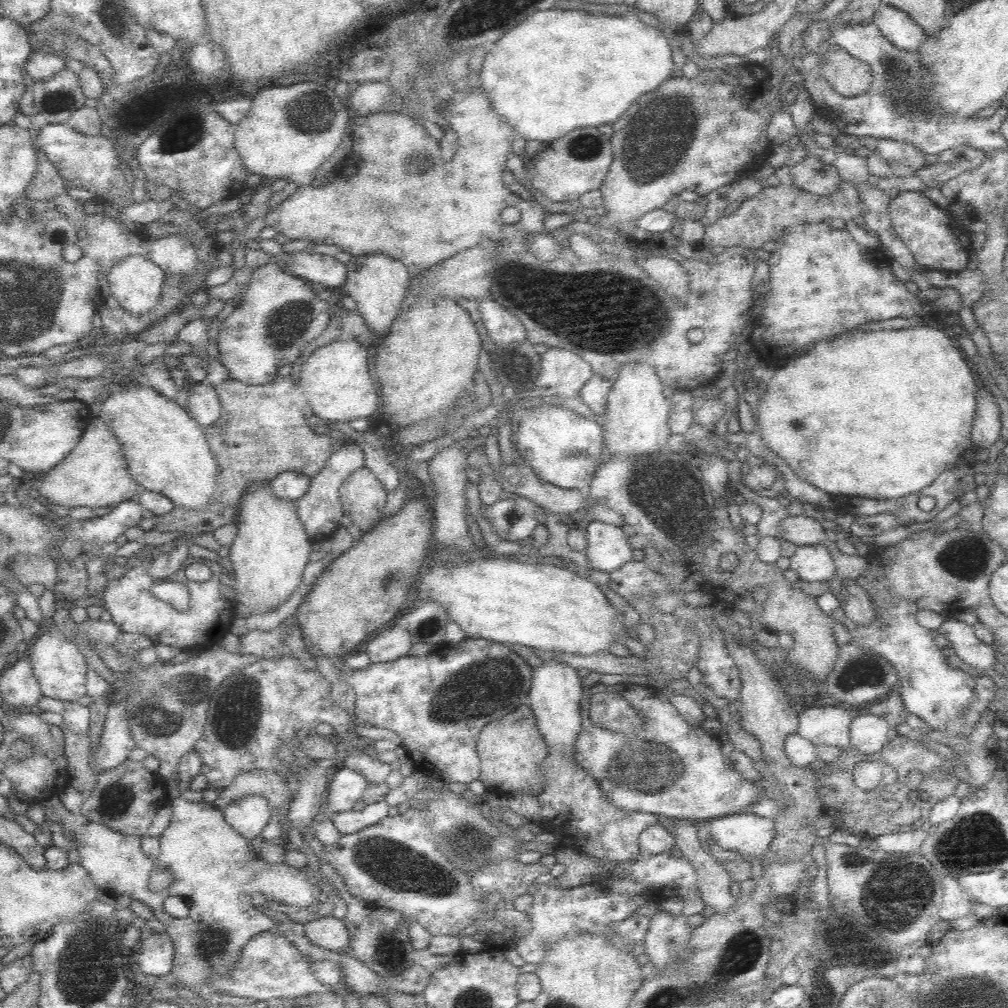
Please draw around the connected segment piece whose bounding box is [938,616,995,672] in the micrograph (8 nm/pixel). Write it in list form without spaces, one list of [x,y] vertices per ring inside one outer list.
[[[953,616],[946,618],[938,632],[950,640],[953,649],[963,662],[977,671],[993,669],[993,648],[985,645],[974,632],[973,625]]]

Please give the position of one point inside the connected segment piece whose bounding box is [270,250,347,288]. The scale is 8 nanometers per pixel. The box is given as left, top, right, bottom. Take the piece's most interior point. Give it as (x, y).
(329, 271)

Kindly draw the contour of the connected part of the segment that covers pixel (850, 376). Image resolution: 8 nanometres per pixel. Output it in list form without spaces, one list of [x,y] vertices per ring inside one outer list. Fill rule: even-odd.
[[[926,324],[908,326],[900,330],[876,330],[876,332],[866,330],[866,332],[854,332],[854,334],[838,334],[830,342],[820,340],[816,344],[816,350],[802,354],[790,360],[780,370],[776,370],[766,392],[759,398],[755,412],[758,414],[757,424],[760,428],[761,444],[776,453],[800,479],[833,496],[898,499],[914,494],[932,484],[932,481],[945,468],[963,458],[962,454],[966,450],[973,448],[971,428],[976,410],[976,384],[960,351],[959,345],[942,330],[930,328]]]

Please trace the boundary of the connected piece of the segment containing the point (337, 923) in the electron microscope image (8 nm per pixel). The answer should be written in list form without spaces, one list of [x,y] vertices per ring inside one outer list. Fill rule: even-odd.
[[[330,915],[314,918],[303,925],[310,941],[322,948],[343,951],[351,944],[351,926],[345,920]]]

